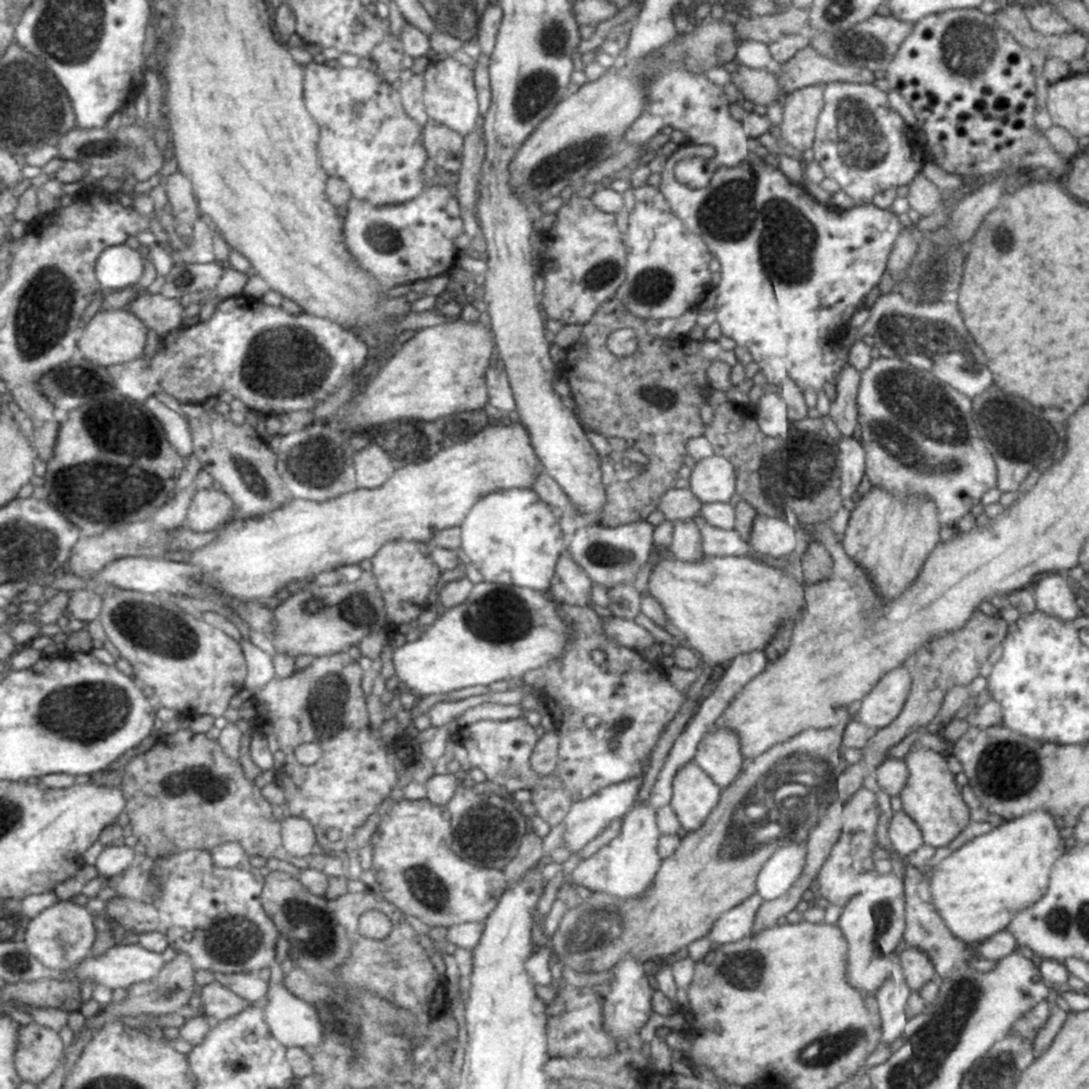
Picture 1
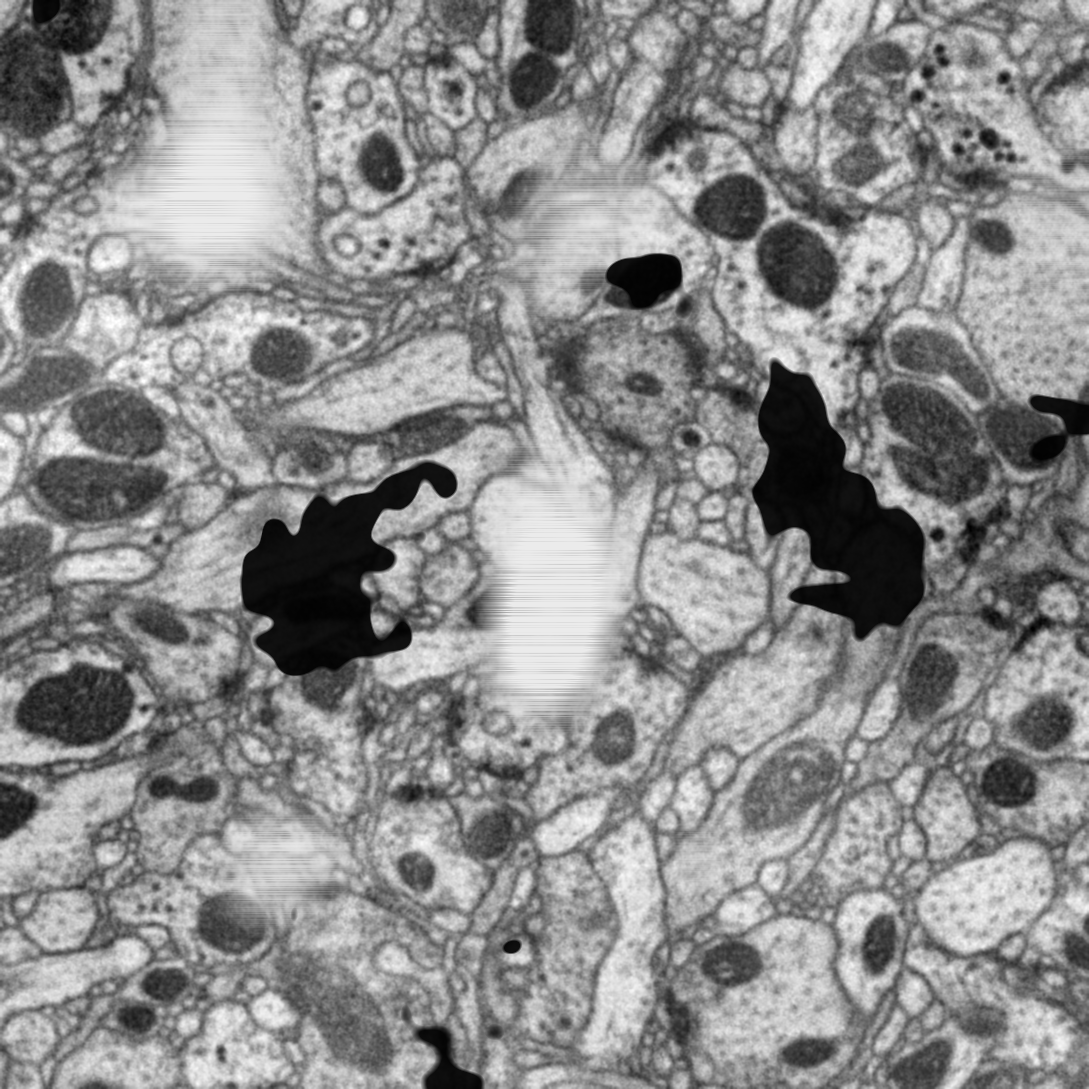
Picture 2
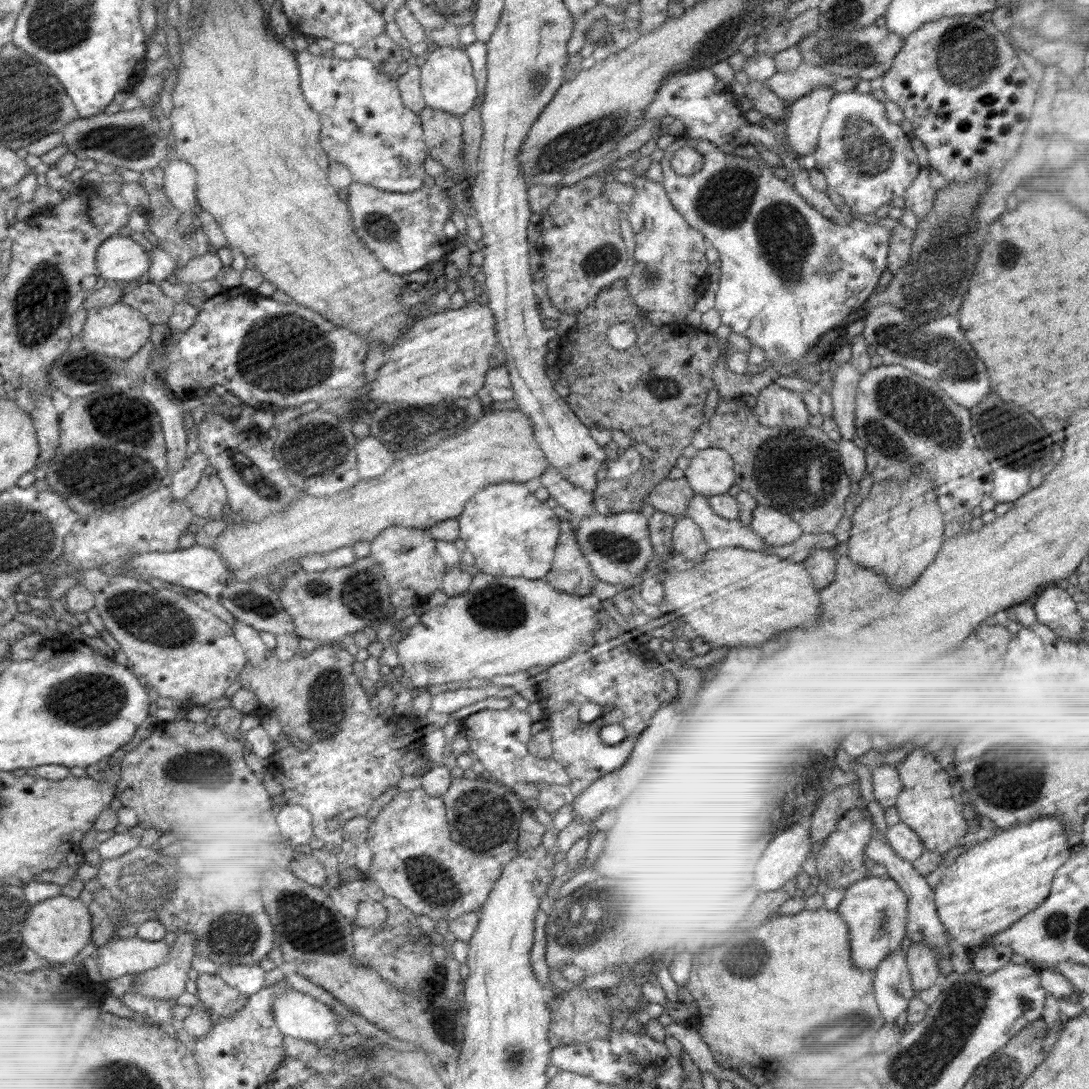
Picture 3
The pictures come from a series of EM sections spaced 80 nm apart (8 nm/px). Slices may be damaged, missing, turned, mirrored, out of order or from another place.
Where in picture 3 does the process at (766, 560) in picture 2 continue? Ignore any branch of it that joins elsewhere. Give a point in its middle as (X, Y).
(776, 529)

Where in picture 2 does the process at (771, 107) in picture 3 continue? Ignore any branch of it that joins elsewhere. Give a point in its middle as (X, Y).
(747, 88)

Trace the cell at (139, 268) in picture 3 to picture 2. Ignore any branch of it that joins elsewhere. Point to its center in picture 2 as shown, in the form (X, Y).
(108, 254)

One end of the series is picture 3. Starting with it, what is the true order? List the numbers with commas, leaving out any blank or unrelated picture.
3, 1, 2

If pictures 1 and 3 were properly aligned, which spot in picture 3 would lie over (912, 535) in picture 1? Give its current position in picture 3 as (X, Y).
(914, 544)

